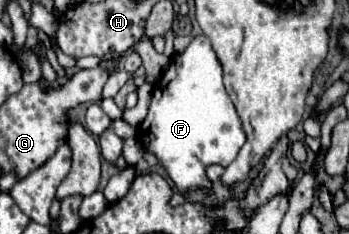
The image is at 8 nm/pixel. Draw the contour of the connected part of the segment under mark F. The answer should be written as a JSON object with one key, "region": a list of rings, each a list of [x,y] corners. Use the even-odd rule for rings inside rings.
{"region":[[[205,34],[193,38],[193,42],[185,48],[183,54],[173,56],[165,74],[153,84],[149,112],[137,128],[137,138],[145,150],[149,150],[157,156],[159,164],[165,168],[165,172],[169,174],[169,178],[173,180],[177,190],[183,194],[199,188],[211,189],[212,184],[209,183],[209,178],[205,174],[205,168],[211,164],[229,166],[235,160],[239,148],[245,142],[245,134],[239,126],[239,116],[235,114],[235,106],[225,92],[221,66],[217,62],[211,42]]]}

